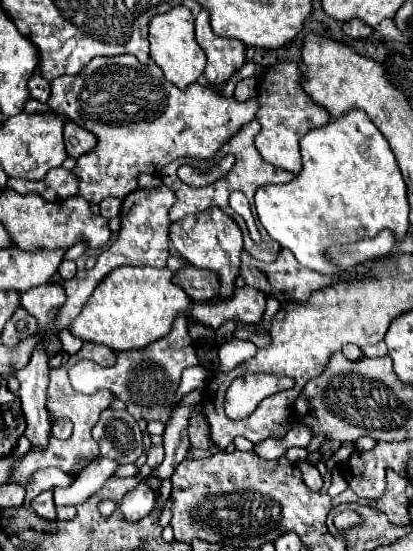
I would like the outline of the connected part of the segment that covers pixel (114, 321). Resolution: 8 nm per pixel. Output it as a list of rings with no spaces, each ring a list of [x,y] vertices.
[[[121,266],[109,272],[85,302],[81,314],[69,324],[69,332],[83,340],[109,346],[115,352],[143,348],[171,330],[173,316],[189,308],[189,298],[173,284],[173,270],[169,268],[135,268]]]

